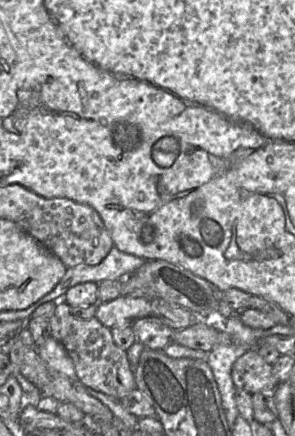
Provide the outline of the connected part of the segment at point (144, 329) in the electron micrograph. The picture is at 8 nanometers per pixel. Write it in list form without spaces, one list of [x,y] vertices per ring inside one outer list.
[[[153,315],[134,321],[132,329],[137,342],[146,348],[160,351],[173,341],[175,333],[172,328]]]

